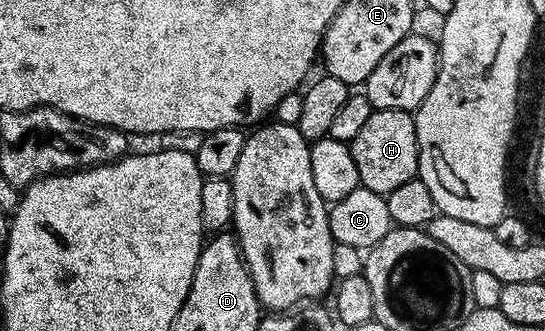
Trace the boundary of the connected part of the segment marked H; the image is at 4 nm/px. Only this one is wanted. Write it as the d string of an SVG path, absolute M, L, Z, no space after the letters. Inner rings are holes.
M384 108L371 111L365 127L349 142L360 185L386 197L397 190L397 186L416 179L419 174L419 131L411 112Z

